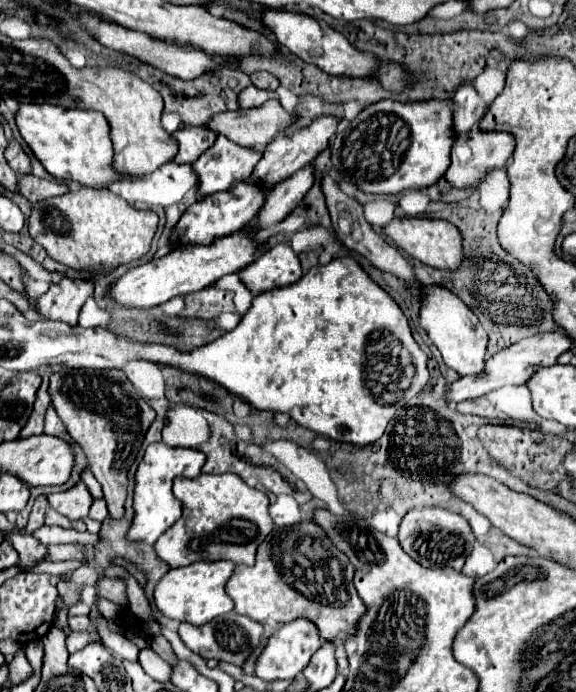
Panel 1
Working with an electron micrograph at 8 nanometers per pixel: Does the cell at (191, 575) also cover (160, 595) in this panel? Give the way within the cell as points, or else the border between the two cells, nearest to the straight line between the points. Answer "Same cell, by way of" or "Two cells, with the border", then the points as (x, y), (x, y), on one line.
Same cell, by way of (176, 589)

